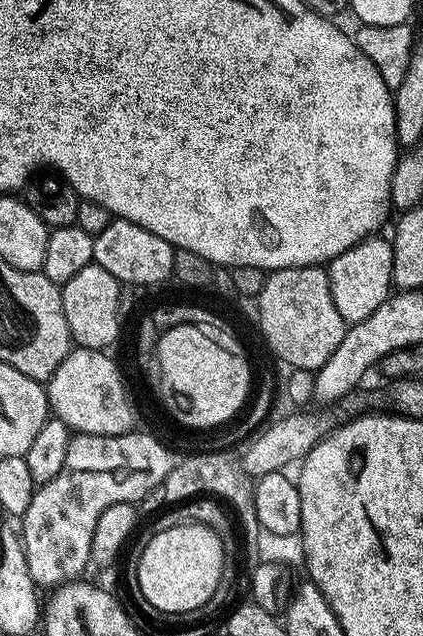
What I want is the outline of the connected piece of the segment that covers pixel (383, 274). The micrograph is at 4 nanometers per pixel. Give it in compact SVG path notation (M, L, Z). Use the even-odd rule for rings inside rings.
M365 236L328 263L331 300L346 324L367 320L391 296L395 280L393 244L388 237ZM390 288L390 290L389 290Z

